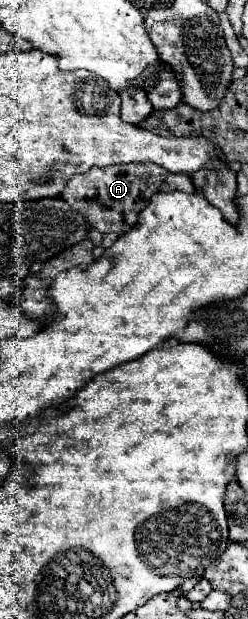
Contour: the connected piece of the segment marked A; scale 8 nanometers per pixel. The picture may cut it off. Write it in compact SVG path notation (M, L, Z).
M131 162L107 168L95 166L87 174L73 176L63 190L61 200L65 200L71 206L71 210L83 214L83 218L89 222L91 228L103 234L105 232L123 234L137 222L137 214L145 208L145 204L151 200L155 192L171 192L171 190L193 192L195 186L187 174L165 172L161 166L153 162Z

